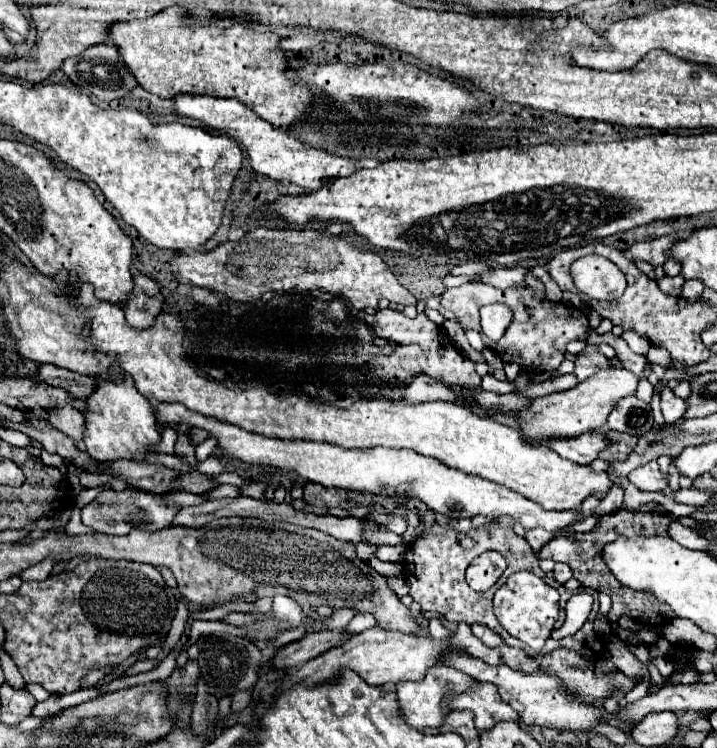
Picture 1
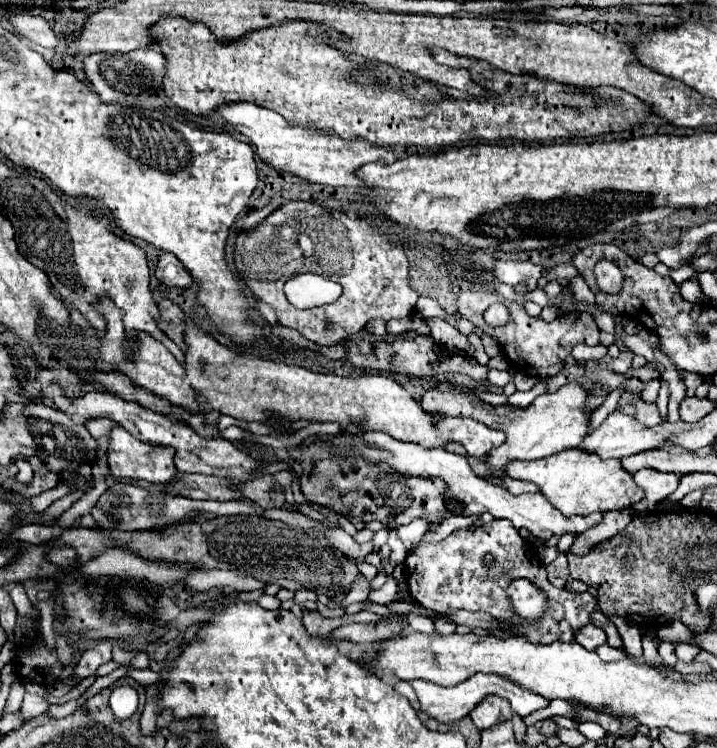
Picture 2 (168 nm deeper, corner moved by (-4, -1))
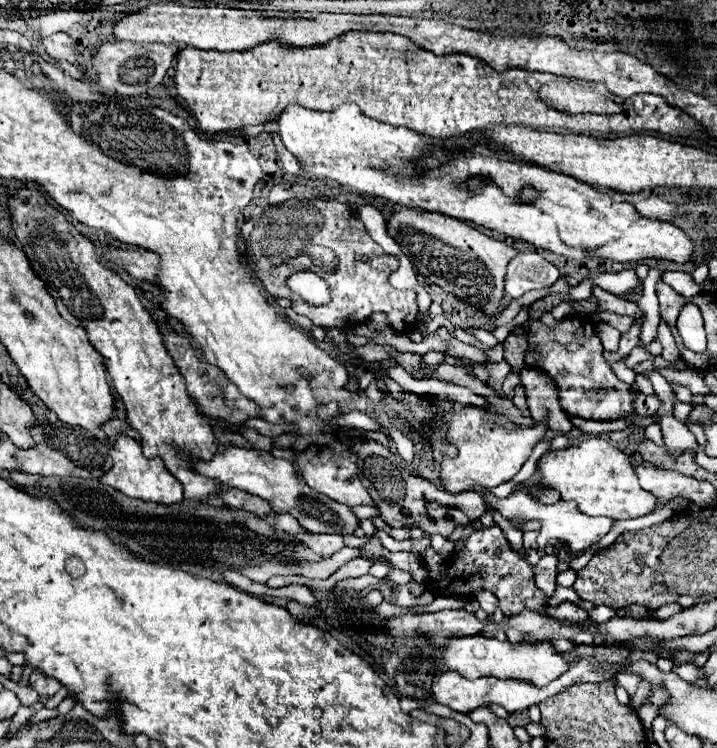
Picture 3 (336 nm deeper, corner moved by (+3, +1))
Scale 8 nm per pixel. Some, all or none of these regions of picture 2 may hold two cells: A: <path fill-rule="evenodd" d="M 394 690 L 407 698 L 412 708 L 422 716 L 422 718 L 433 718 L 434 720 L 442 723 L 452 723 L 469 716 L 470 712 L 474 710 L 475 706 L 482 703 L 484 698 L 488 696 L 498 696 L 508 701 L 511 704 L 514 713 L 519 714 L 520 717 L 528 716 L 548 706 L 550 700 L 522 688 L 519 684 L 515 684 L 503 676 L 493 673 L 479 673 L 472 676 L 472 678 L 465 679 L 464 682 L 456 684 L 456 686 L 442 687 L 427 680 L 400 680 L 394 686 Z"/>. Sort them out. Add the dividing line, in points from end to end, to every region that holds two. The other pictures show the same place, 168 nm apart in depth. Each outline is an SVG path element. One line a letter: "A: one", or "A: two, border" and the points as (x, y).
A: two, border (410, 681), (409, 683), (419, 702), (420, 713)

